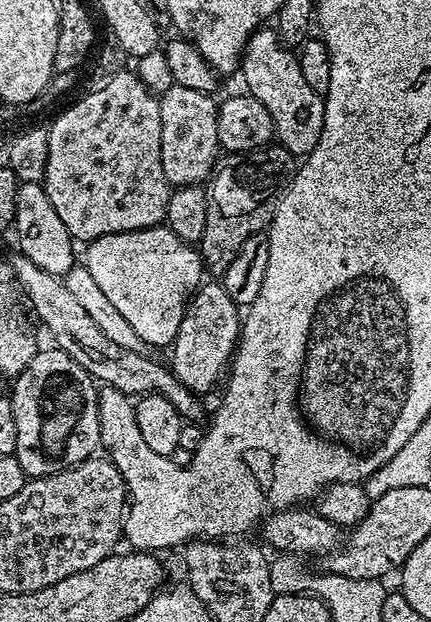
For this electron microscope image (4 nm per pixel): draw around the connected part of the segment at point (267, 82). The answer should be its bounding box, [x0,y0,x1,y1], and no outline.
[241,29,325,157]

